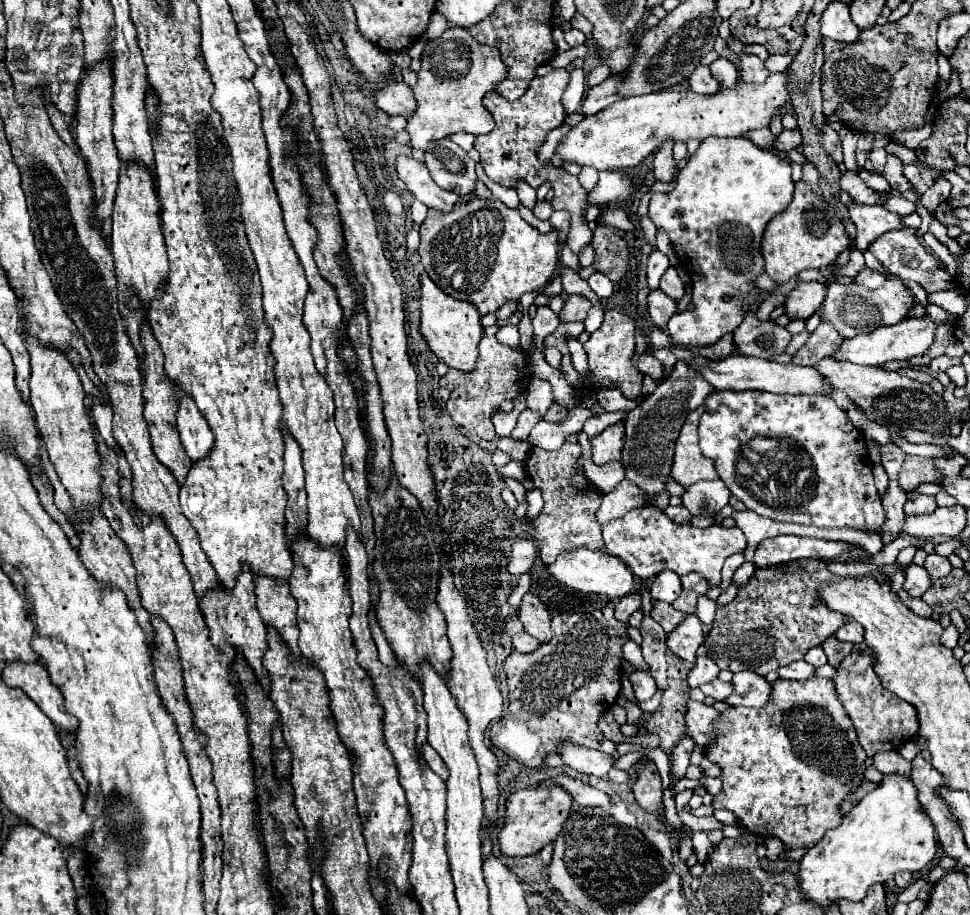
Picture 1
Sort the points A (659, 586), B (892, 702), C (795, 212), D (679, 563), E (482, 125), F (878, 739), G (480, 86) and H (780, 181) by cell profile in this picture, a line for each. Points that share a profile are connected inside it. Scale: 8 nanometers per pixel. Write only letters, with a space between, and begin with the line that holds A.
A
B F
C
D
E G
H

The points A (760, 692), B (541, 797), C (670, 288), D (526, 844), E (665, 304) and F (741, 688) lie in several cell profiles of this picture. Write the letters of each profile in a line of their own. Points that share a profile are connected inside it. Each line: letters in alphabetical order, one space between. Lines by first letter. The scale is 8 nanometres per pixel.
A F
B D
C
E

